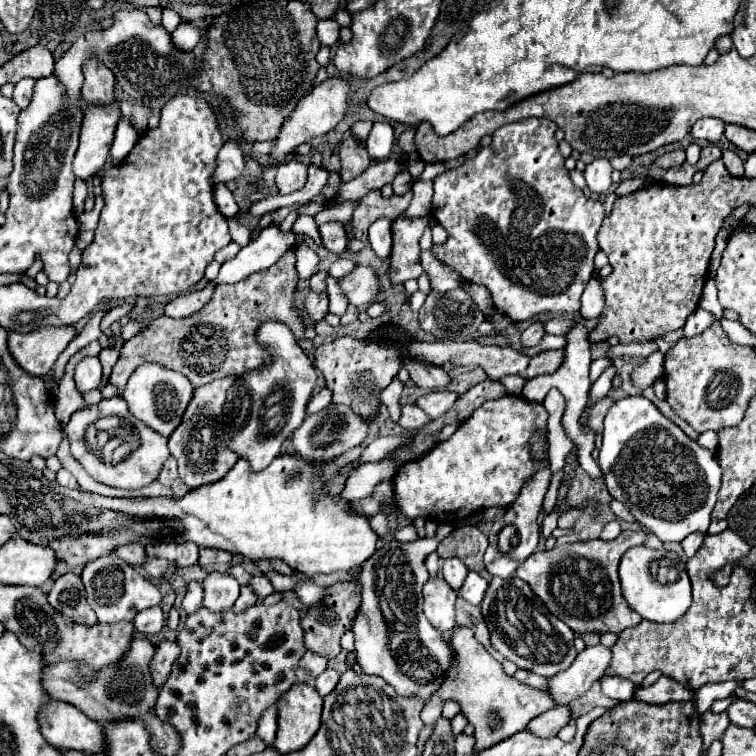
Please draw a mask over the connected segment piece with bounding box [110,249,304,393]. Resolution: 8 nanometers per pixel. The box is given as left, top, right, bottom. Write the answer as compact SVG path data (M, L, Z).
M288 249L272 267L252 273L236 285L216 285L212 299L198 313L184 319L170 319L166 315L158 317L136 337L126 341L120 351L120 359L110 373L110 383L118 387L118 393L122 393L128 377L144 363L158 363L178 371L188 377L194 387L226 375L238 377L252 369L268 367L272 363L272 355L256 339L264 321L280 321L290 327L296 341L304 339L304 319L298 309L294 309L296 283L296 251Z

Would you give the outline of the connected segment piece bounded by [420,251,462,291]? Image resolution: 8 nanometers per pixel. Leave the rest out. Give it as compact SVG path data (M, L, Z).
M424 251L420 255L420 263L424 273L430 277L430 285L434 291L452 291L462 287L462 277L454 269L438 263L438 259L430 255L430 251Z

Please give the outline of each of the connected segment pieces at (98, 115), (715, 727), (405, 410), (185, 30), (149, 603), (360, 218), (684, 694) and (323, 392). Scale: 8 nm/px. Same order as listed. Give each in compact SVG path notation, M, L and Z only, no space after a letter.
M118 103L110 107L88 107L80 129L80 147L73 160L73 172L78 179L88 181L100 175L120 119L118 113Z
M706 711L706 713L700 715L700 735L702 735L702 741L704 741L704 749L708 749L712 741L722 737L722 733L728 727L728 723L730 721L726 719L726 713L714 715L714 713Z
M402 405L402 407L400 407L398 425L400 425L402 429L420 429L420 427L426 425L428 421L430 421L428 415L424 415L418 405Z
M180 23L176 27L176 31L172 33L172 39L176 41L178 47L192 51L198 45L198 41L200 41L200 29L194 27L192 23Z
M114 553L88 563L82 571L82 583L86 587L88 603L98 615L98 623L104 625L114 625L118 621L132 621L138 611L154 607L162 599L162 593L148 579L144 579L134 567L130 567L124 559L120 559Z
M370 191L360 199L360 205L356 207L350 219L350 225L354 227L354 237L360 241L368 241L368 227L378 217L395 220L408 209L410 201L412 201L412 191L408 191L402 197L392 195L390 199L382 199L380 191Z
M660 675L660 679L642 689L638 687L634 691L634 699L638 701L644 701L644 703L668 703L668 701L690 701L692 699L692 693L688 689L684 689L678 681L666 677L666 675Z
M324 387L312 395L312 399L308 403L308 413L318 413L318 411L326 409L330 403L332 403L332 391Z

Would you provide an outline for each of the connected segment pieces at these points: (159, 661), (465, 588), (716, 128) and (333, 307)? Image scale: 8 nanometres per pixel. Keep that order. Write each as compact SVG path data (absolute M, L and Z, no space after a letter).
M162 639L156 643L156 653L150 661L150 675L152 675L152 681L154 681L154 687L160 691L162 685L166 683L168 675L170 675L170 669L174 665L174 661L178 659L180 655L180 647L176 641L170 641L170 639Z
M470 571L466 581L464 581L464 585L458 589L458 595L464 597L472 605L480 605L480 601L484 599L486 589L488 589L488 581L482 579L478 573Z
M702 119L692 127L692 137L704 143L718 143L724 135L724 123L718 119Z
M328 277L328 297L330 297L330 313L342 317L346 313L348 307L348 299L342 295L342 291L338 291L338 283L334 277Z

